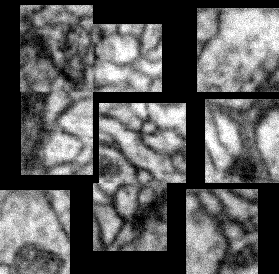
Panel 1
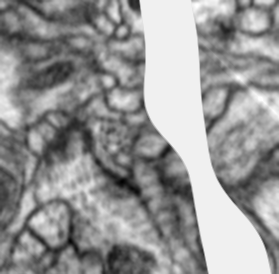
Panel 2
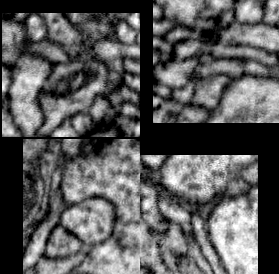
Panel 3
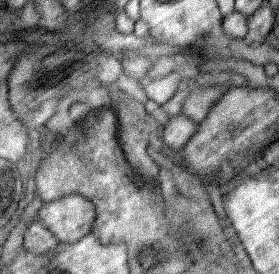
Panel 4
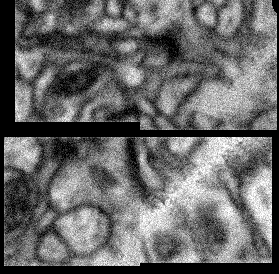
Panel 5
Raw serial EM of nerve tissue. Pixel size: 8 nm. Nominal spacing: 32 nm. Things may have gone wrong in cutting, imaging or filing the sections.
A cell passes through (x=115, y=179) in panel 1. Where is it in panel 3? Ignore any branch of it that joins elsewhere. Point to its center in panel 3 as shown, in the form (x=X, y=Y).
(x=70, y=88)

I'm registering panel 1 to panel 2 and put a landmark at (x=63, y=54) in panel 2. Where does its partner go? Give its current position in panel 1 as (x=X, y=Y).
(x=253, y=235)

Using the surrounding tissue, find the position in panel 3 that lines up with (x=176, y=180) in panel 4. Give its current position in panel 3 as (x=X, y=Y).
(x=155, y=198)

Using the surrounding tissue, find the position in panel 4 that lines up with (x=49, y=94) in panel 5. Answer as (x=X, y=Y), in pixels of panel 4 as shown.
(x=24, y=89)

